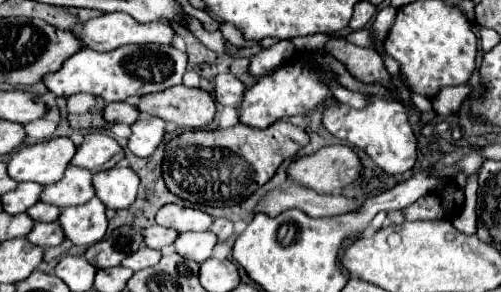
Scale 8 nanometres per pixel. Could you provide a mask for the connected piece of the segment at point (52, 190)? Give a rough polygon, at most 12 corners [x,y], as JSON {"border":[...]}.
{"border":[[69,165],[41,201],[65,209],[95,197],[93,173]]}

